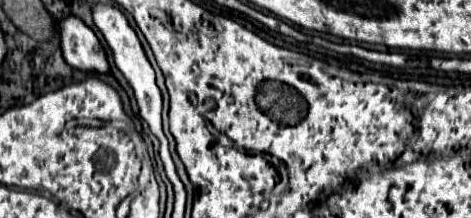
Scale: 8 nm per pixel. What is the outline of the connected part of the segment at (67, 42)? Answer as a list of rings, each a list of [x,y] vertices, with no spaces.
[[[67,17],[61,21],[61,49],[63,59],[79,71],[85,73],[109,73],[107,55],[93,33],[79,17]]]

